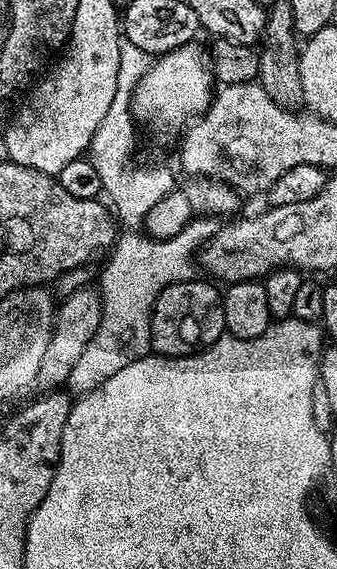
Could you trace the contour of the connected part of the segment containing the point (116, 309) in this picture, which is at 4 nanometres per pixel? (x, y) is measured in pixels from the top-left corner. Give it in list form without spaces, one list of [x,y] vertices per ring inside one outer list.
[[[194,218],[176,235],[169,236],[166,240],[155,240],[149,234],[141,234],[142,236],[122,234],[117,237],[109,253],[110,261],[102,272],[100,326],[92,342],[88,342],[88,350],[84,350],[76,366],[72,366],[72,374],[68,381],[69,391],[75,397],[96,390],[96,386],[100,386],[104,378],[112,378],[112,374],[124,370],[124,366],[151,355],[150,311],[154,308],[156,298],[170,284],[195,279],[196,253],[219,227],[217,219]]]

